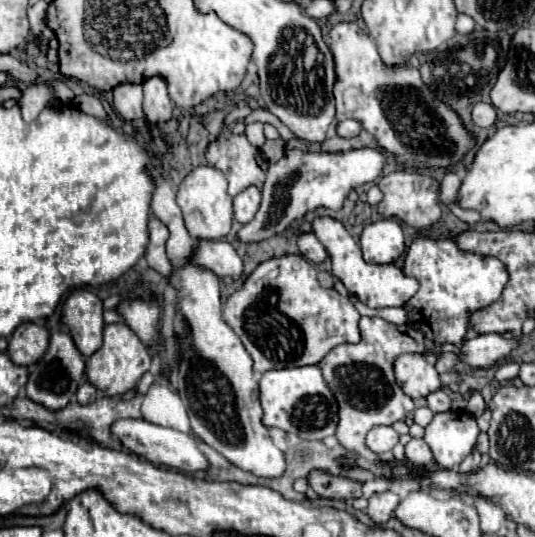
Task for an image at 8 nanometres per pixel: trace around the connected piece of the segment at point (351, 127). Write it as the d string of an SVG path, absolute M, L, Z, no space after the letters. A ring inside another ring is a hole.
M347 119L347 121L341 121L337 123L337 135L343 137L343 139L351 139L351 137L357 137L361 133L361 125L353 119Z

